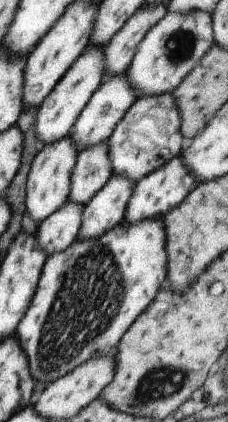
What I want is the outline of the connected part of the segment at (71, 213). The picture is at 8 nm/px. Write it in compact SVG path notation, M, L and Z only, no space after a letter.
M64 201L36 225L38 244L49 254L64 250L79 233L83 206Z

